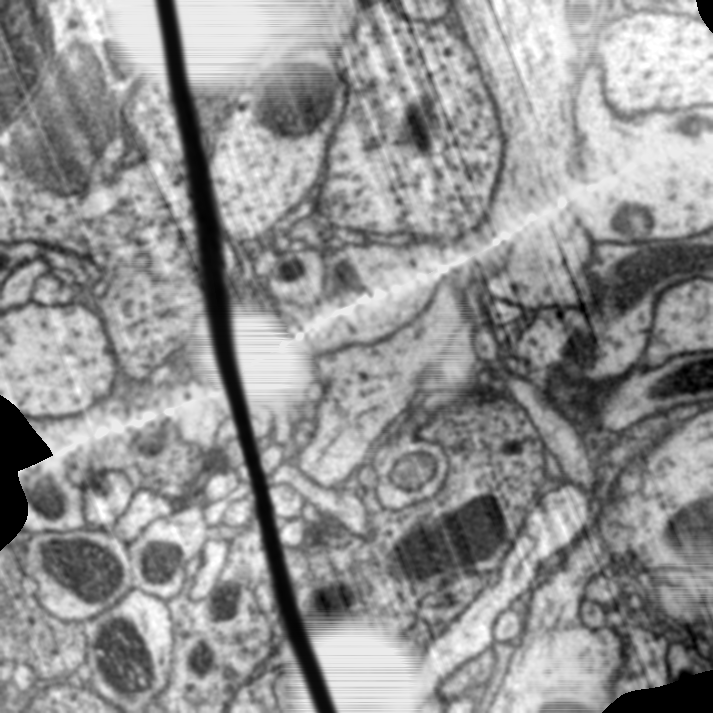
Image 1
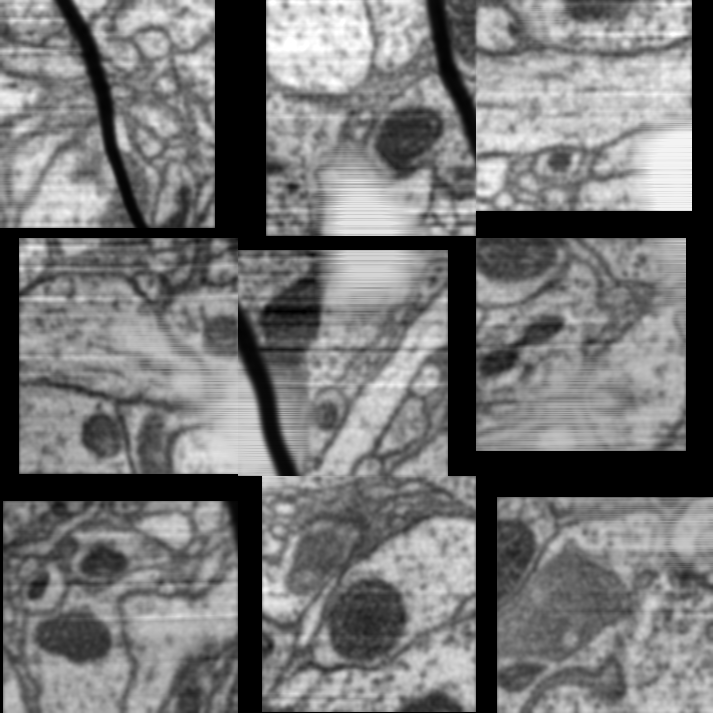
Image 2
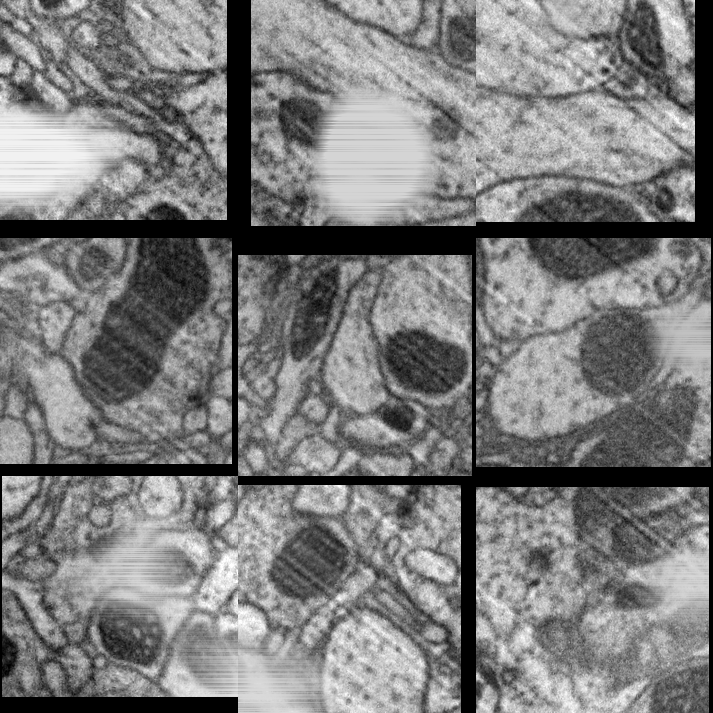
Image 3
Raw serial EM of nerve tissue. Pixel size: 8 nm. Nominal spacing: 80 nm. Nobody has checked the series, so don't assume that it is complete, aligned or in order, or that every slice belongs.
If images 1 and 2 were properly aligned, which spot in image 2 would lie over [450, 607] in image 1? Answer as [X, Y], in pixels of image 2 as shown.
[332, 418]

